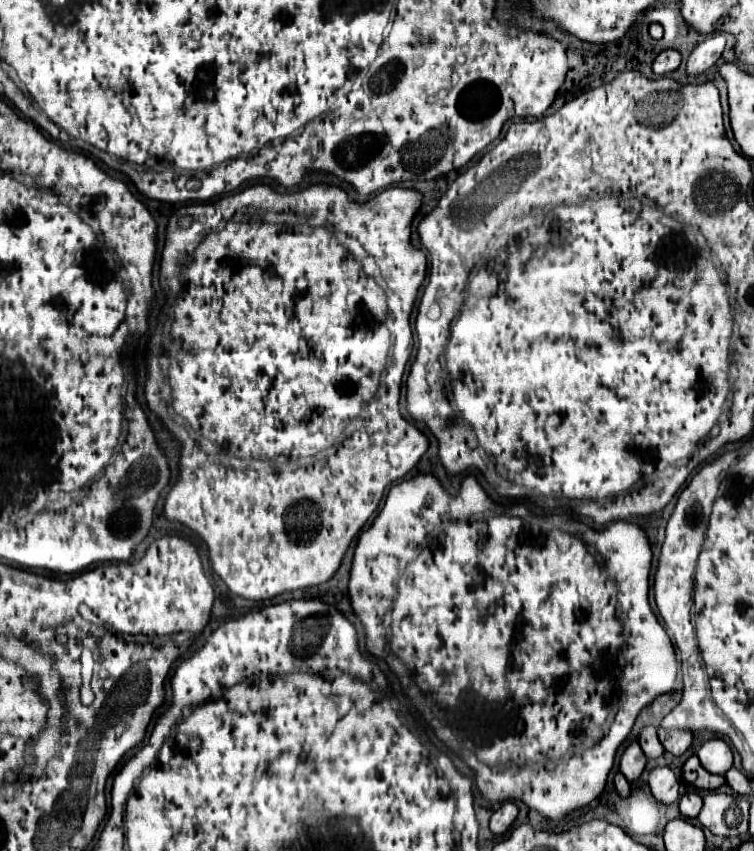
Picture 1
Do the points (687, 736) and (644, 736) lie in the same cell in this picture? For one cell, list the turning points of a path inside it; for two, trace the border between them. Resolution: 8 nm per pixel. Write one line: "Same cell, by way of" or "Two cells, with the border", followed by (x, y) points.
Two cells, with the border (658, 728), (658, 738), (659, 741), (661, 741), (661, 743), (663, 744), (665, 752)

